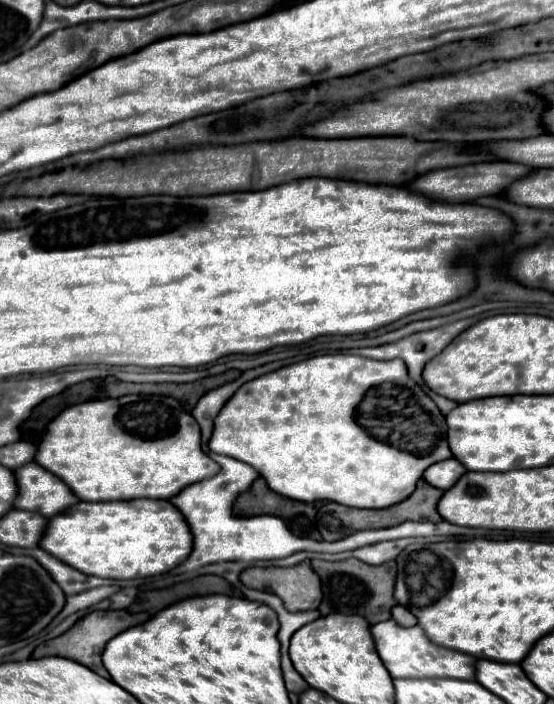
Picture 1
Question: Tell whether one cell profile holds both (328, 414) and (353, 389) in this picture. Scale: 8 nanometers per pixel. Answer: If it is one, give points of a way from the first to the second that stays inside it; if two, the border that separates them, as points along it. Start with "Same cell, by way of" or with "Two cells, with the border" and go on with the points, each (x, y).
Same cell, by way of (345, 400)

